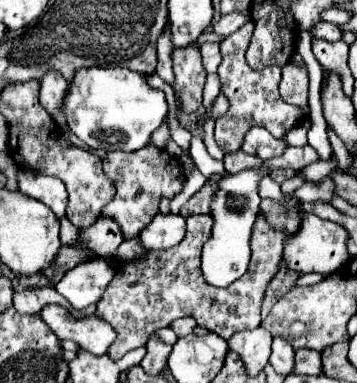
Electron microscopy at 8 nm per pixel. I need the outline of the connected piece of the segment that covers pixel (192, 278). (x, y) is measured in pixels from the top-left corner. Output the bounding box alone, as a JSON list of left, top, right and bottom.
[95,211,285,361]

